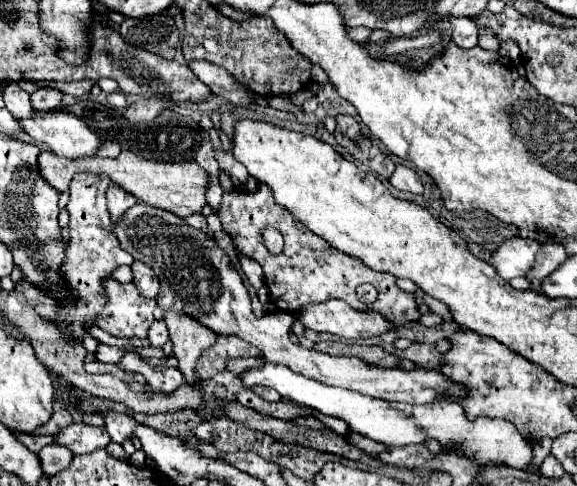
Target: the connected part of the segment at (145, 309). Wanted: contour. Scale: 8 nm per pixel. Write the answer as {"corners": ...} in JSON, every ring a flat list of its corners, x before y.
{"corners":[[112,278,104,282,104,288,108,290,108,306,96,318,96,326,120,338,146,338,156,302,144,298,134,284,120,284]]}

